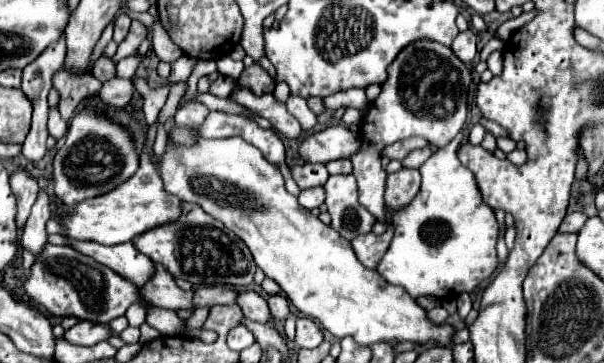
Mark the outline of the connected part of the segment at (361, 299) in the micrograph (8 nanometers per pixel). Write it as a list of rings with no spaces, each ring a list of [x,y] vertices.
[[[241,137],[197,139],[193,145],[167,139],[165,153],[155,163],[169,195],[199,205],[243,239],[257,267],[279,283],[301,313],[319,321],[331,335],[339,339],[351,335],[365,347],[389,339],[417,341],[421,345],[435,339],[443,347],[449,345],[453,327],[427,321],[425,309],[403,287],[395,287],[379,277],[377,271],[365,269],[349,241],[303,209],[297,197],[285,189],[279,169],[251,143]]]

